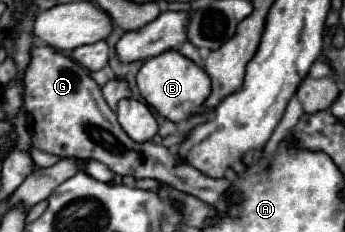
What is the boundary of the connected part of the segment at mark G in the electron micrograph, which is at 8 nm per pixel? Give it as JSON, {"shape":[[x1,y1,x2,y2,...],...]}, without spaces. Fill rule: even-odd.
{"shape":[[33,44,31,60,23,74,23,86,29,124,27,128,35,148,57,154,61,158,99,160,119,176,155,178,167,186,173,186,179,192,191,194,207,202,219,214,227,214,229,206,243,202,241,194,231,192,237,178,207,178,193,166,177,164,175,156,165,146,157,146,153,142,133,142,121,130,115,112,107,106,101,88,93,82,89,70,75,60,59,54,57,50,45,44]]}

